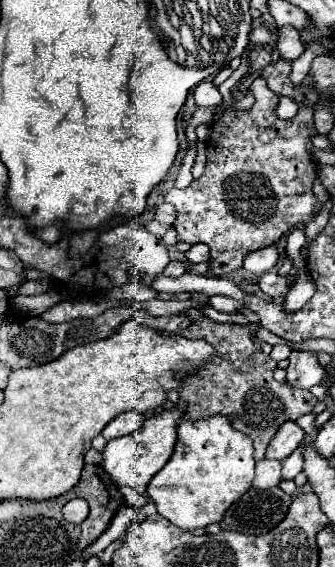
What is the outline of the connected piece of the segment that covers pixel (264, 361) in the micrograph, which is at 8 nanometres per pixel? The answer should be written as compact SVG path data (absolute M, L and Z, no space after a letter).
M202 317L178 335L188 339L204 339L216 349L216 357L212 357L204 369L198 369L194 377L188 377L188 381L184 381L184 385L178 389L180 397L186 401L184 419L208 419L218 413L228 417L236 431L252 437L256 461L264 459L266 447L282 423L296 421L298 417L310 413L318 401L314 395L302 397L300 389L292 389L274 381L272 373L276 369L276 361L272 361L270 355L258 351L250 329L244 325L220 325L208 317Z

